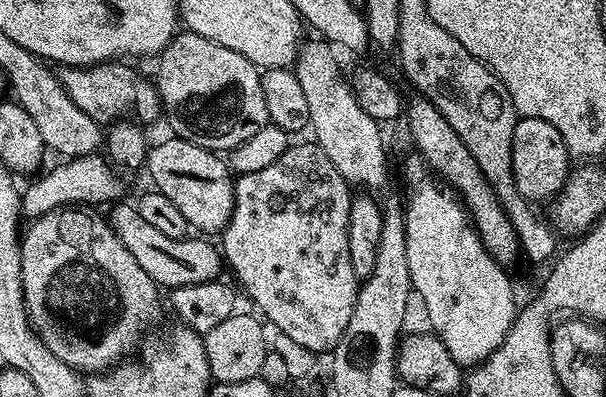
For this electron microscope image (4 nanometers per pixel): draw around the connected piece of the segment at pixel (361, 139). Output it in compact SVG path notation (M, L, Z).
M321 38L302 43L295 61L295 71L303 95L307 97L309 111L308 127L313 128L312 139L331 158L335 170L343 174L350 186L357 190L377 191L389 180L389 156L385 153L385 140L381 137L382 125L363 106L359 106L353 85L341 73L337 60L333 57L335 48Z

